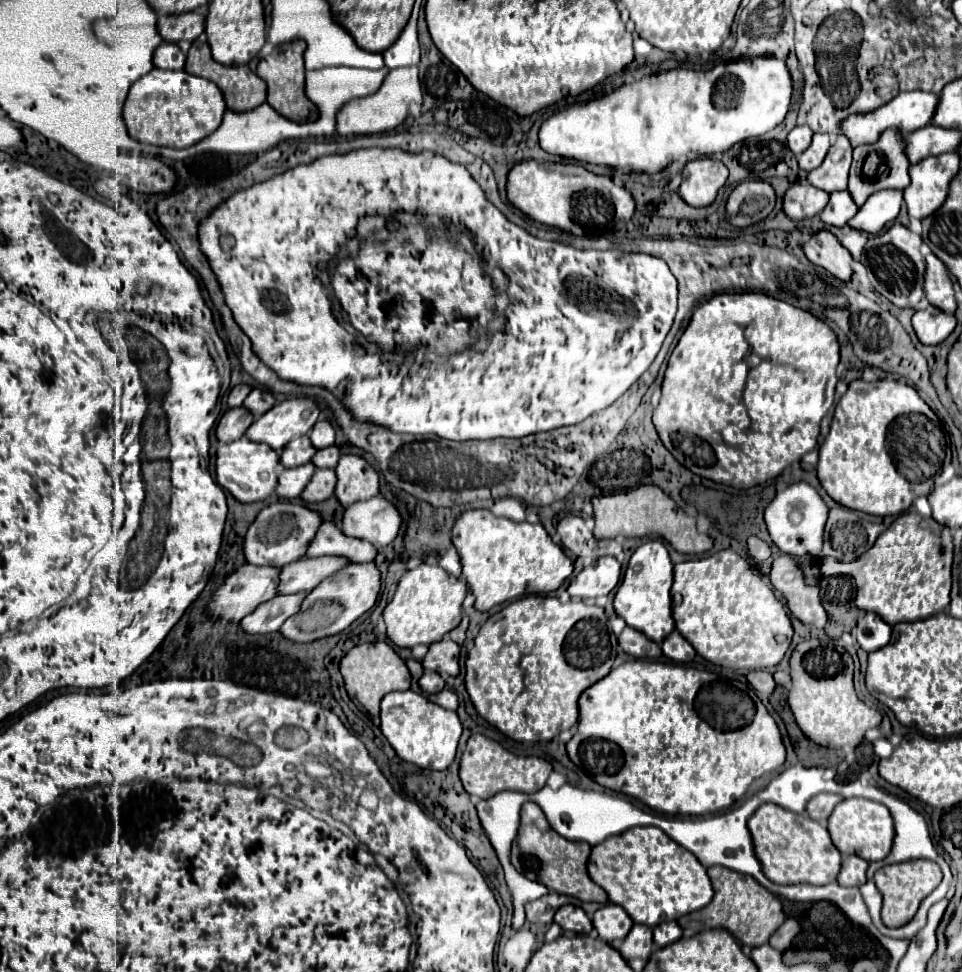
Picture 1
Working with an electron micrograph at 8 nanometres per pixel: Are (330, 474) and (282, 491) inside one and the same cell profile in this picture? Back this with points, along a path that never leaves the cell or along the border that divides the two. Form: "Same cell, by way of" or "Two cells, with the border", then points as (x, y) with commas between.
Two cells, with the border (300, 499), (302, 491), (304, 491), (304, 489), (308, 486), (309, 480), (312, 479), (317, 469)

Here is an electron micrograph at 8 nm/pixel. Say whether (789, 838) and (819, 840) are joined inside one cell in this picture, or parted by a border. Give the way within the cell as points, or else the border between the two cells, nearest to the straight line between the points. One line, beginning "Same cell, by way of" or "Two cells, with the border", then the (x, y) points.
Same cell, by way of (819, 843)

